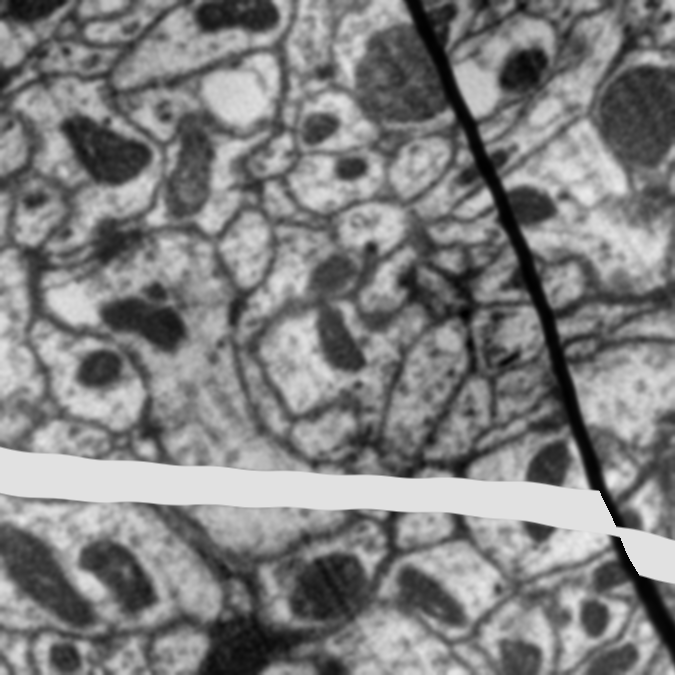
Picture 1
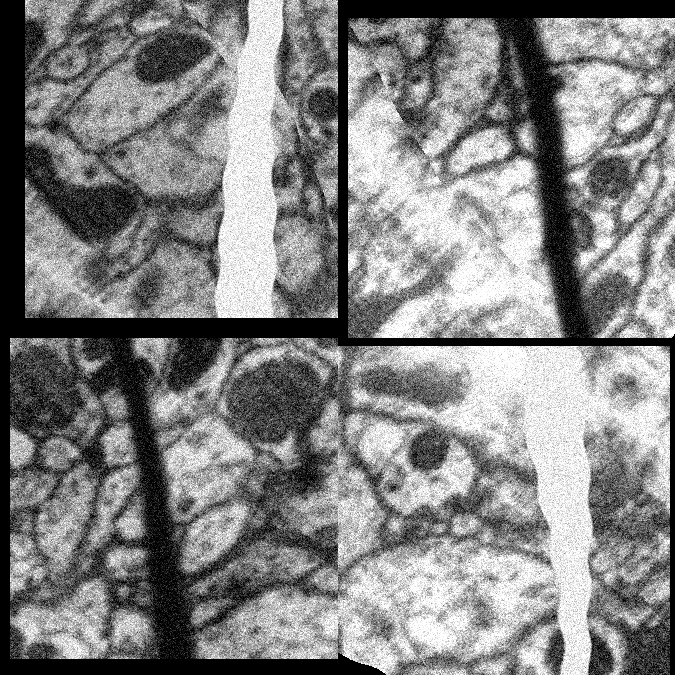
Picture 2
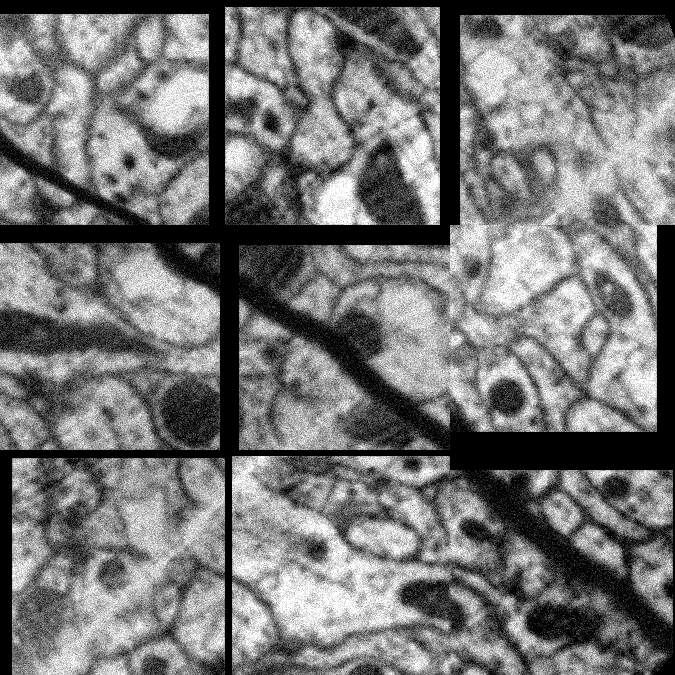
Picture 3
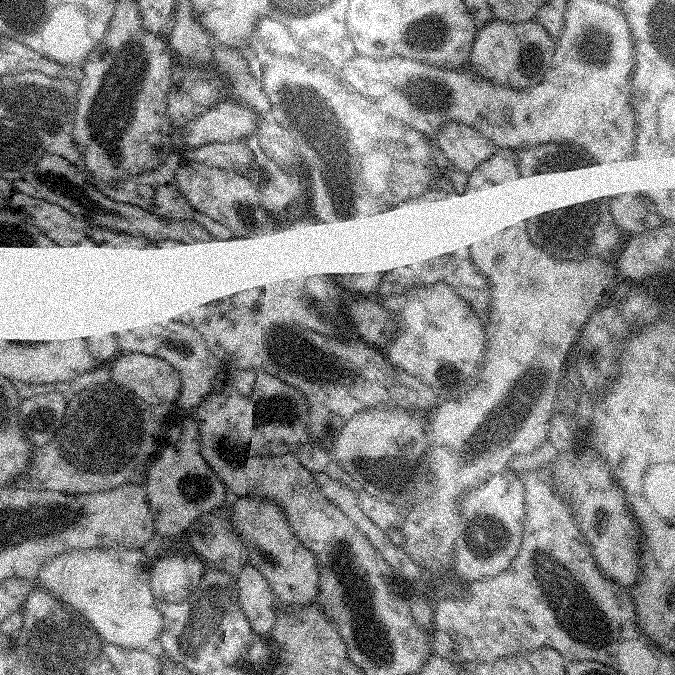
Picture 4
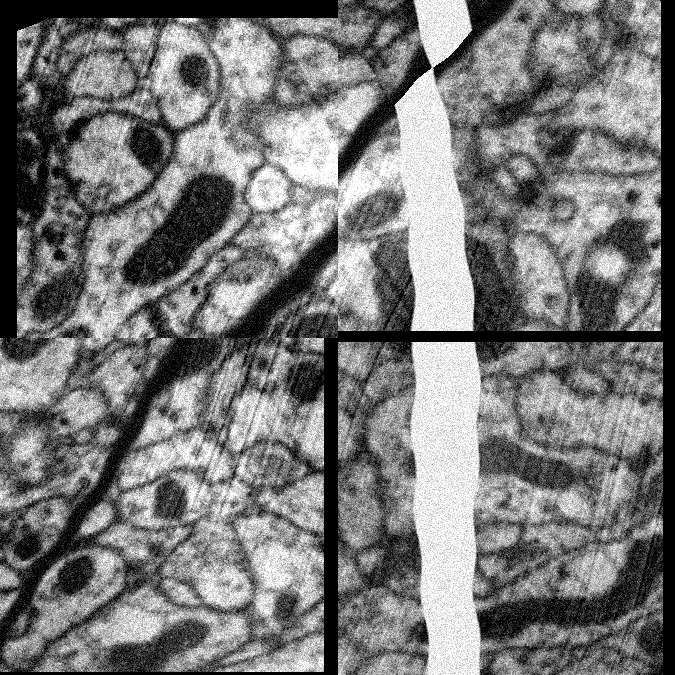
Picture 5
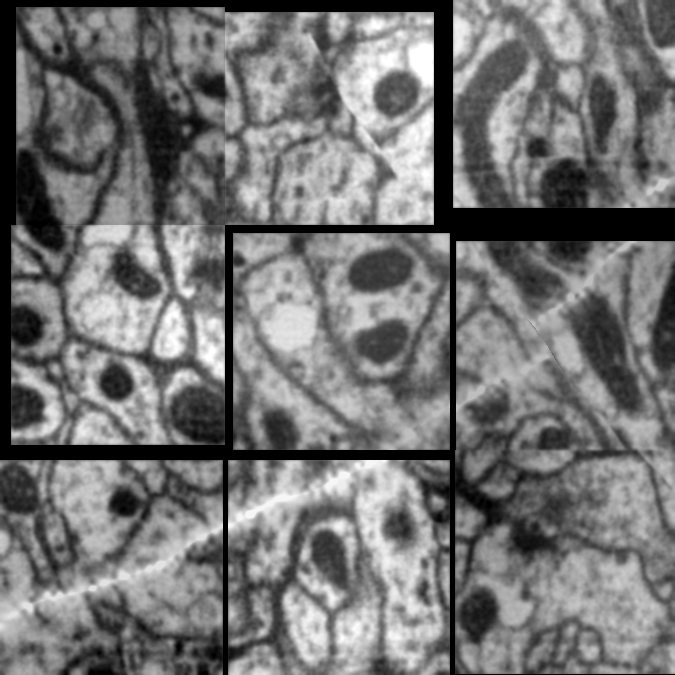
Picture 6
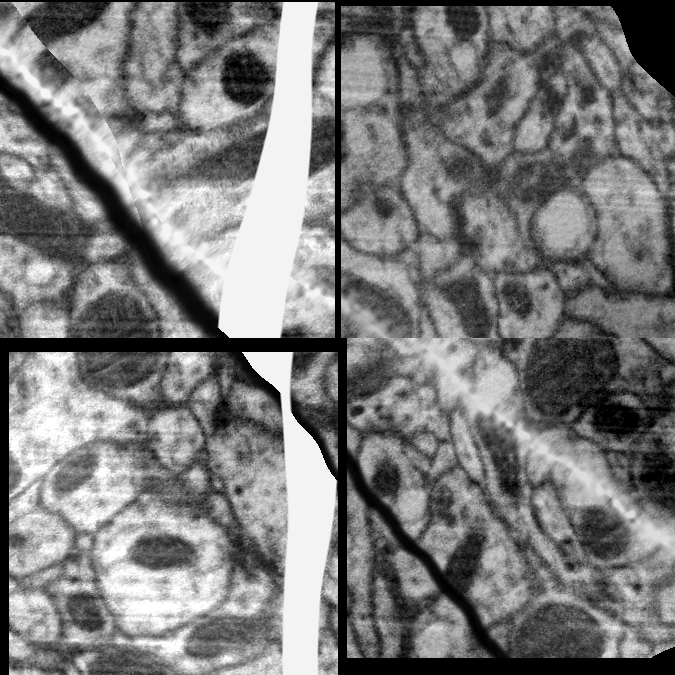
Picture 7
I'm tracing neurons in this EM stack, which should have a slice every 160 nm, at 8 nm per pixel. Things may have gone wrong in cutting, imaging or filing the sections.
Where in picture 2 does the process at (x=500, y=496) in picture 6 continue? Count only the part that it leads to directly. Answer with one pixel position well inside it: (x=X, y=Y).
(x=56, y=452)

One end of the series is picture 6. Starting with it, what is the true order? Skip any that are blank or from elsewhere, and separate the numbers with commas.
6, 2, 1, 7, 4, 5, 3

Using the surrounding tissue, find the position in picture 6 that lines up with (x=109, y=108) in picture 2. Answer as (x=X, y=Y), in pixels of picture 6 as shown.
(x=667, y=287)

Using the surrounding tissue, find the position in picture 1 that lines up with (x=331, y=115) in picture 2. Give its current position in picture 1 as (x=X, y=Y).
(x=324, y=130)

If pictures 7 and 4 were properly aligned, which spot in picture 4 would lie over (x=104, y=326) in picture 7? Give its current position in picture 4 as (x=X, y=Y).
(x=576, y=232)

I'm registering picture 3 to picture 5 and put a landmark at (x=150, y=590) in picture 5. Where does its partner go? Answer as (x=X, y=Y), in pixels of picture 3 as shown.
(x=599, y=368)

